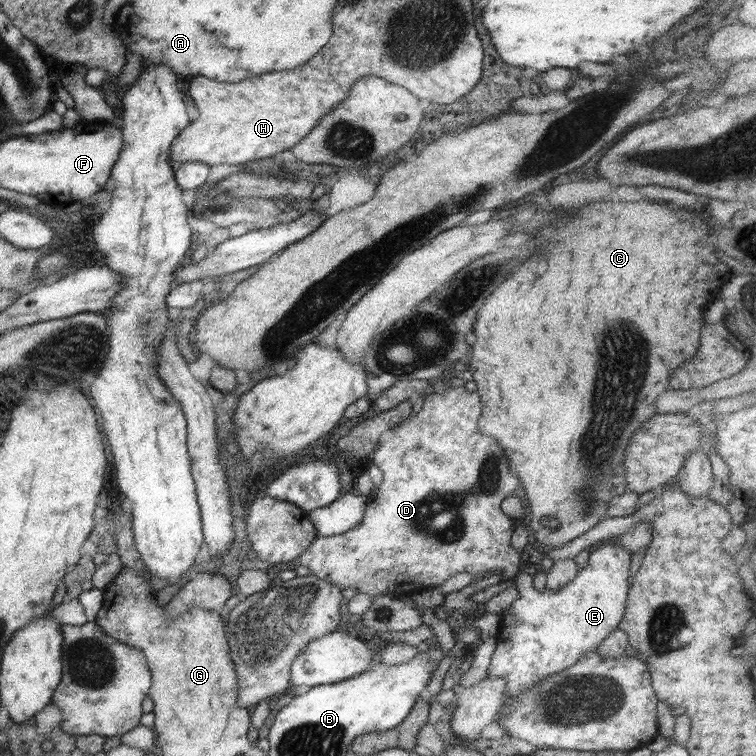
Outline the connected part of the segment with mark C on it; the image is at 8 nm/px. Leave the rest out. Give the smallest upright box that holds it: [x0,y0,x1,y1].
[466,199,732,550]

